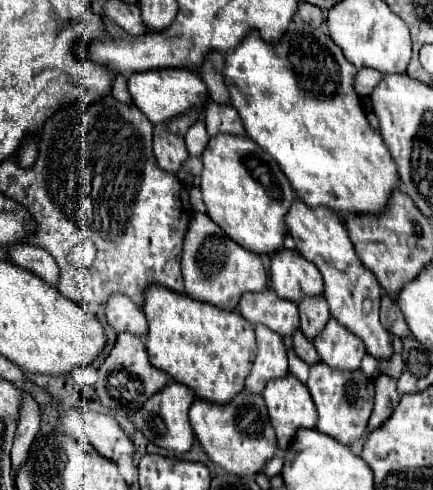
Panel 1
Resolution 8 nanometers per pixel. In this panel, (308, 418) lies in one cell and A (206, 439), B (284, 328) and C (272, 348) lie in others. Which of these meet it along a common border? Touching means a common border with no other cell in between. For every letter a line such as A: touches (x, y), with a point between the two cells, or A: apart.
A: touches (270, 422)
B: apart
C: touches (273, 379)

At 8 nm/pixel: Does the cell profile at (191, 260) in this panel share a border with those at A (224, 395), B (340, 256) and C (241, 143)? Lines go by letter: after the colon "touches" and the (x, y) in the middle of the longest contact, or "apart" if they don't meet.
A: touches (209, 303)
B: apart
C: touches (229, 236)

